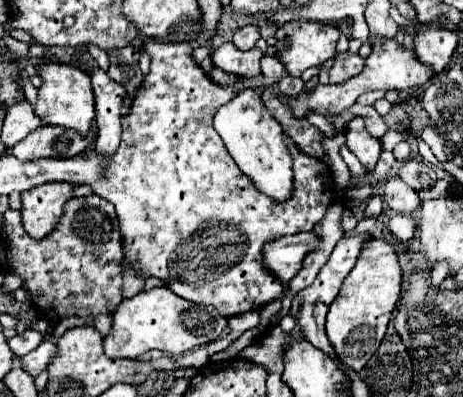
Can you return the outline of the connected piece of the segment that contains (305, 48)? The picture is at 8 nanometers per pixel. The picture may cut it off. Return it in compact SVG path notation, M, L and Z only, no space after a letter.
M286 22L284 26L280 26L276 30L276 34L274 34L276 58L284 64L284 68L288 70L290 76L300 76L306 68L320 66L322 62L326 62L328 58L334 56L336 42L332 40L334 36L328 34L330 30L332 30L332 26L322 24L322 22Z

